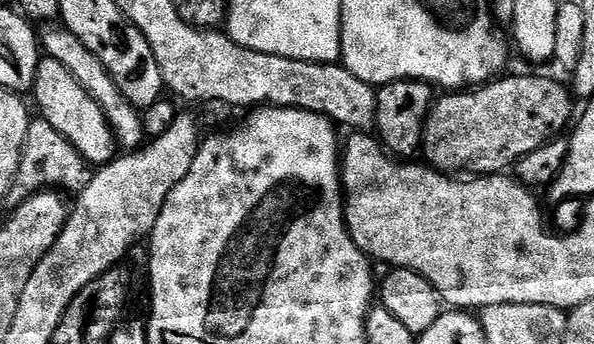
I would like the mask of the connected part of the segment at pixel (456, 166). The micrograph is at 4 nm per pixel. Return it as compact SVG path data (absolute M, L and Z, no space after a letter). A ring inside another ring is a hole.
M522 74L519 78L499 77L477 88L465 92L450 92L439 97L430 115L426 117L426 127L422 133L420 154L433 169L441 172L458 172L454 170L471 170L474 176L489 176L509 171L528 152L536 152L546 142L559 137L566 125L571 125L575 117L572 94L569 89L561 86L559 79L537 78L534 74Z

